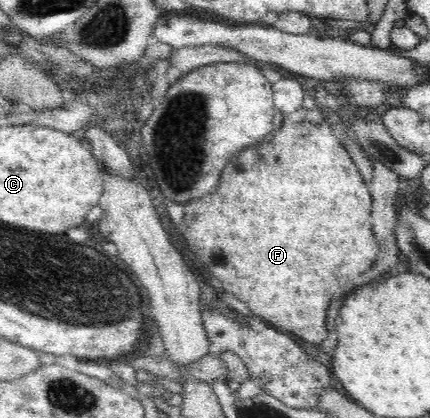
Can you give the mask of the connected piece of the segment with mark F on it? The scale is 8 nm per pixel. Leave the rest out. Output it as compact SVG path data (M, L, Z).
M303 107L284 117L282 127L276 131L274 139L263 144L250 146L234 155L226 164L224 171L221 173L218 187L216 191L200 197L200 199L192 199L183 203L184 221L182 228L178 231L182 232L186 238L186 243L190 250L200 259L209 273L214 273L212 280L218 279L218 289L222 287L224 291L236 295L241 309L248 314L261 317L266 321L267 325L274 326L282 333L292 333L304 342L312 344L321 344L328 339L328 331L326 331L326 313L332 305L332 299L338 295L338 291L348 285L348 281L360 277L364 271L368 271L372 267L372 263L376 261L376 238L374 238L374 230L372 230L372 219L370 219L370 209L372 209L372 195L370 189L366 187L364 179L358 167L354 164L350 153L346 147L334 136L330 125L325 117L320 113L318 107L306 110Z

